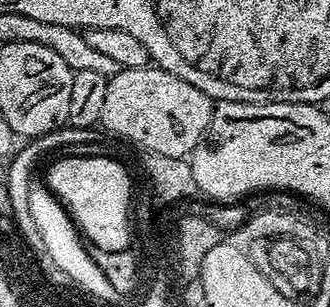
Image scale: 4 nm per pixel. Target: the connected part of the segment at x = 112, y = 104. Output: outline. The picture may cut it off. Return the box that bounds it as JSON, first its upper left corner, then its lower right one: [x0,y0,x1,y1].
[101,65,214,159]

